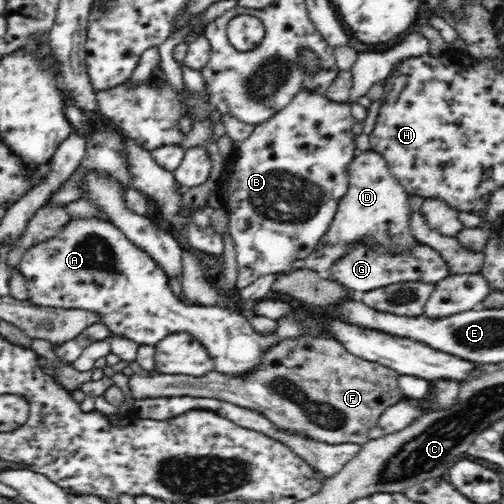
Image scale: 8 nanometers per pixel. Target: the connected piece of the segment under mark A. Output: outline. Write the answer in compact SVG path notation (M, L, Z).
M71 218L55 237L40 241L27 248L18 266L26 279L28 301L34 305L63 309L80 309L95 312L99 321L107 326L111 336L123 336L139 345L154 346L162 338L174 332L188 332L202 343L211 356L216 372L228 376L248 376L262 364L264 352L274 344L298 338L298 336L331 337L328 331L316 331L316 319L302 311L294 311L277 320L275 331L258 333L249 321L250 317L232 311L228 307L186 304L178 299L168 285L166 273L151 256L136 246L114 223L99 218Z

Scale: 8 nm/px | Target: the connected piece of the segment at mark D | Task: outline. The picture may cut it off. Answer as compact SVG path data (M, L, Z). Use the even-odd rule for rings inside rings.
M370 150L361 153L357 152L348 163L346 172L347 178L349 178L346 194L338 201L338 212L336 212L336 216L332 219L329 229L325 232L325 243L305 258L306 269L316 271L318 274L330 270L330 266L335 263L335 260L338 260L345 253L347 244L354 241L372 239L372 243L376 245L378 251L401 251L402 249L409 249L418 241L411 233L411 228L409 227L410 216L413 214L409 203L409 194L398 182L398 179L394 178L383 155Z

